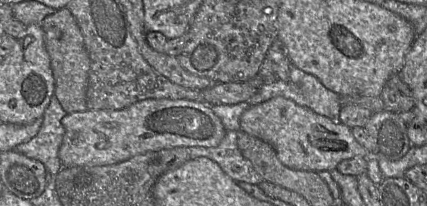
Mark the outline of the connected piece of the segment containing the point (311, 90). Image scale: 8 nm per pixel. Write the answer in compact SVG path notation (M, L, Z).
M291 66L288 80L264 82L246 103L258 105L274 97L283 97L309 108L332 121L338 121L341 96L327 89L315 76Z

